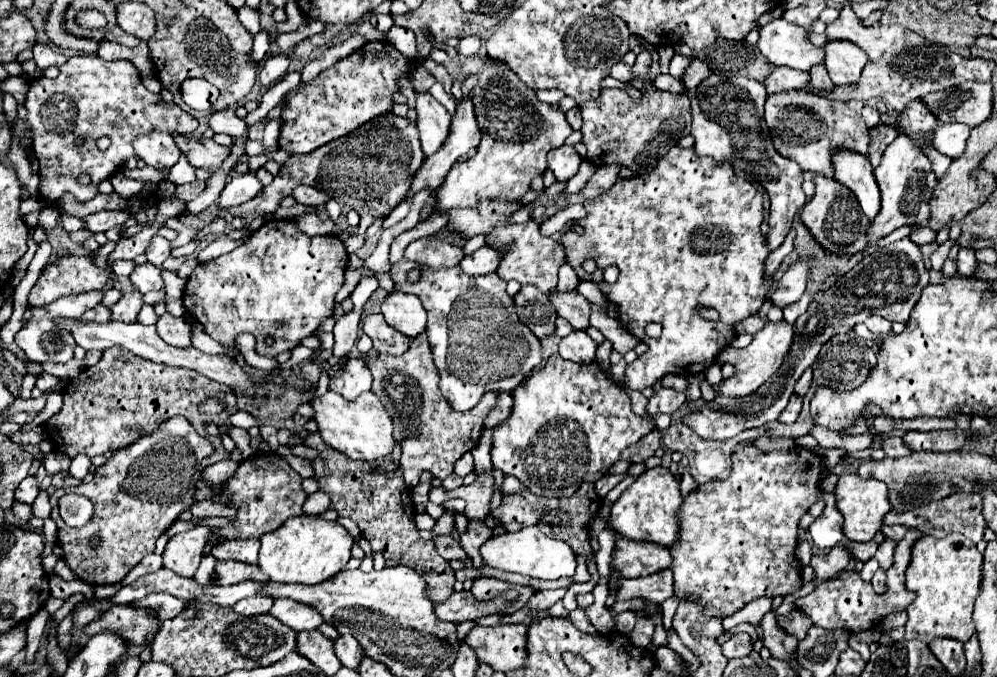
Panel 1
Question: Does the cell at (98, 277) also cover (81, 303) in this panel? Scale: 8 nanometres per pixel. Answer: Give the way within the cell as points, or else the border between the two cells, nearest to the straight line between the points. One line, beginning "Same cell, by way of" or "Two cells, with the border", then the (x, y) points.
Two cells, with the border (28, 304), (31, 304), (36, 308), (46, 308), (47, 305), (50, 305), (53, 301), (59, 300), (61, 297), (64, 296), (101, 290)

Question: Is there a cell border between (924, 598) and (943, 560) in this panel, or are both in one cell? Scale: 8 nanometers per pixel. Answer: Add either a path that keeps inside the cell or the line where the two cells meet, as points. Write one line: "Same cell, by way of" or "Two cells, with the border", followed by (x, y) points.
Same cell, by way of (937, 585)

